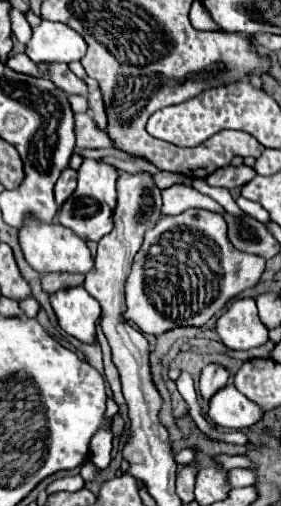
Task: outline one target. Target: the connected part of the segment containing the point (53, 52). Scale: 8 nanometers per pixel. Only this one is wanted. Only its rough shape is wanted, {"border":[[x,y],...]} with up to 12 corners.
{"border":[[42,21],[48,61],[80,61],[84,37],[64,23]]}

